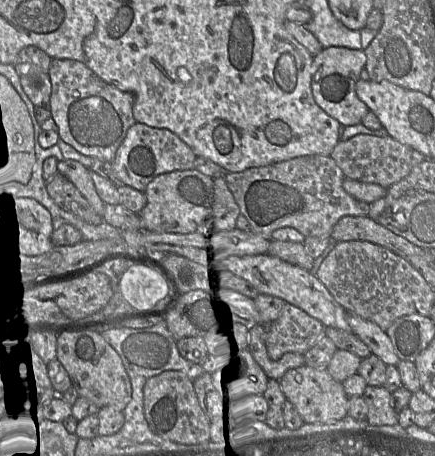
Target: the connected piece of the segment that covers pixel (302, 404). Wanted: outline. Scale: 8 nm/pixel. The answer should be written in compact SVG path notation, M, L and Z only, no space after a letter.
M304 364L288 370L279 382L287 400L298 409L306 424L335 423L348 416L349 397L343 384L333 379L325 369L317 369Z

